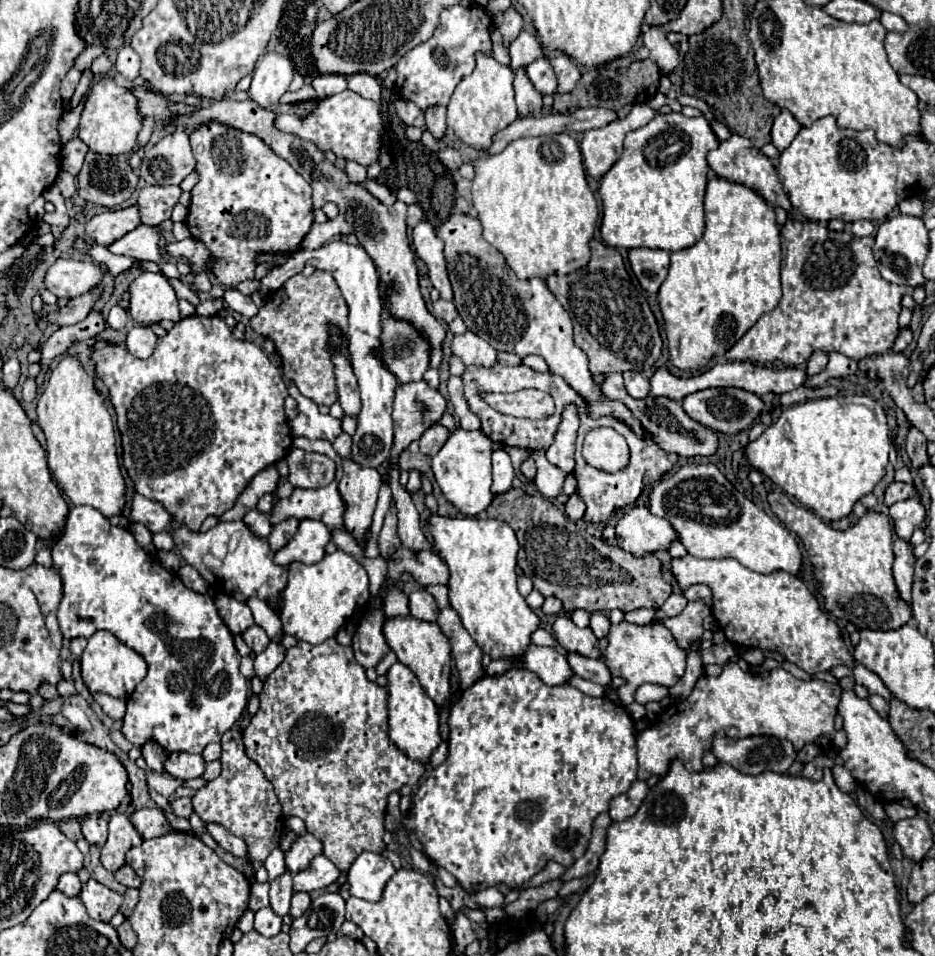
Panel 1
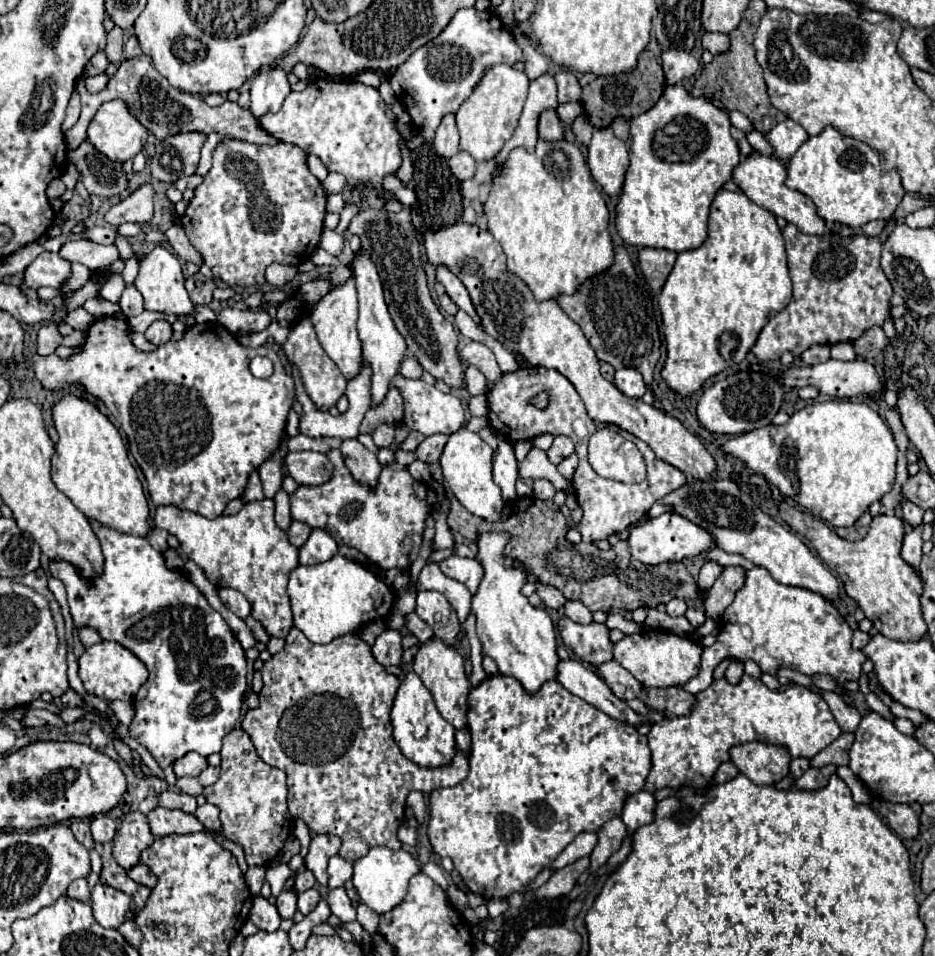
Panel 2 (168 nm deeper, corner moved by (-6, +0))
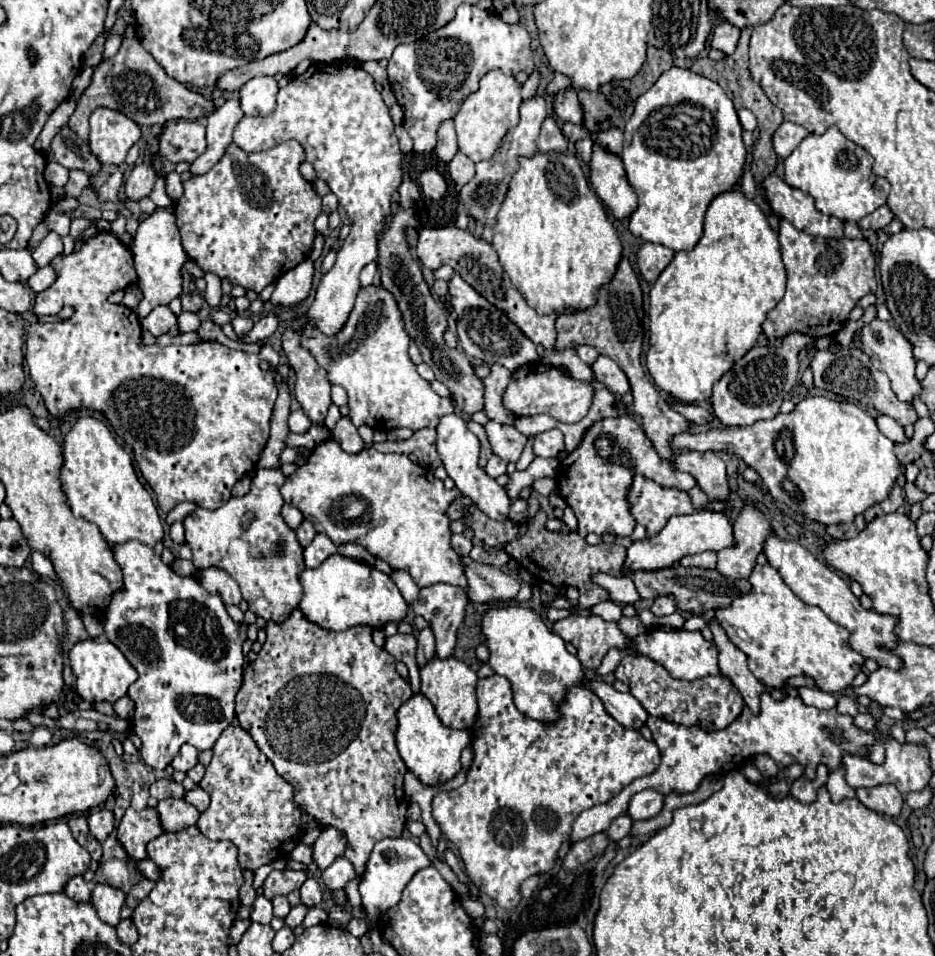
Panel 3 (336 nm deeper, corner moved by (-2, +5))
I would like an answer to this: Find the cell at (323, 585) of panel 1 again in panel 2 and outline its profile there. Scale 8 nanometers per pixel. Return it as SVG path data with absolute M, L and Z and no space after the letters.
M334 555L330 561L306 567L298 565L290 573L288 593L294 627L312 643L330 643L334 637L356 633L364 623L386 619L394 605L390 587L360 563Z

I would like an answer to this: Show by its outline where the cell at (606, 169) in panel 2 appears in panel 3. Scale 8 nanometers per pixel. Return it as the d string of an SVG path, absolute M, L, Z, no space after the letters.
M594 144L590 162L590 184L596 196L618 220L628 220L638 208L638 196L626 180L622 160Z

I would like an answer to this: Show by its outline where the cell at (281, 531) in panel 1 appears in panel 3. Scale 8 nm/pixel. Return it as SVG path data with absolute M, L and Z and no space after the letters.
M304 520L298 528L296 528L296 534L298 534L298 542L306 548L310 542L312 542L312 538L316 536L316 530L314 530L314 526L312 526L312 522L308 522L308 520Z

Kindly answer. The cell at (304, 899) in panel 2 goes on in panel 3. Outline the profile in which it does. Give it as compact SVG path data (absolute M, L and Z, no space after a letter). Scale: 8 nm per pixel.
M308 878L308 880L302 884L302 888L300 888L300 900L302 900L302 904L308 906L308 908L320 904L322 892L320 892L320 886L318 886L318 882L316 882L314 878Z

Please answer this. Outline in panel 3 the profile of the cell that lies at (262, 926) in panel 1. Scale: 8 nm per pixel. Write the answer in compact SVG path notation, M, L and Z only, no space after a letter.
M258 896L256 902L252 904L252 922L260 922L260 924L270 924L270 920L274 918L272 914L272 902L264 896Z

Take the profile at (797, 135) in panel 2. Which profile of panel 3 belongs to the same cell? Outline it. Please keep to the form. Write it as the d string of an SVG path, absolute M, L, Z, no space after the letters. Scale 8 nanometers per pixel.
M782 122L774 134L774 150L780 158L788 158L792 150L808 136L808 130L794 122Z

